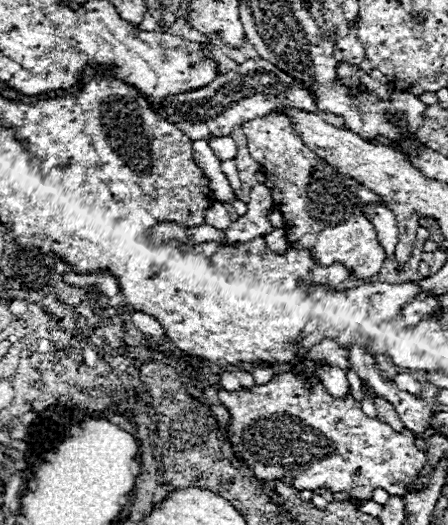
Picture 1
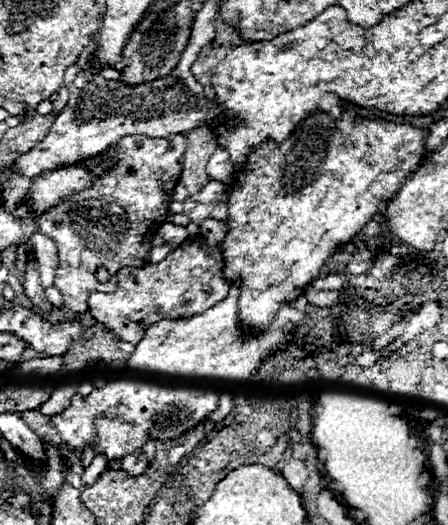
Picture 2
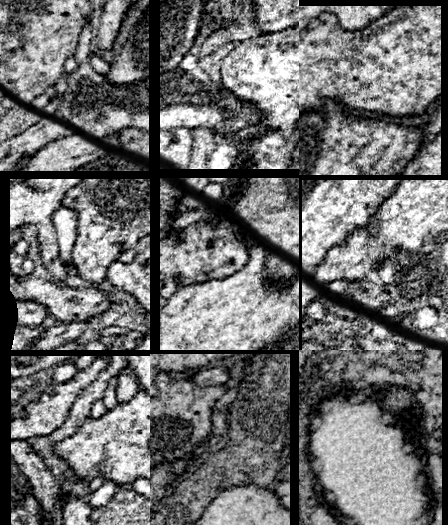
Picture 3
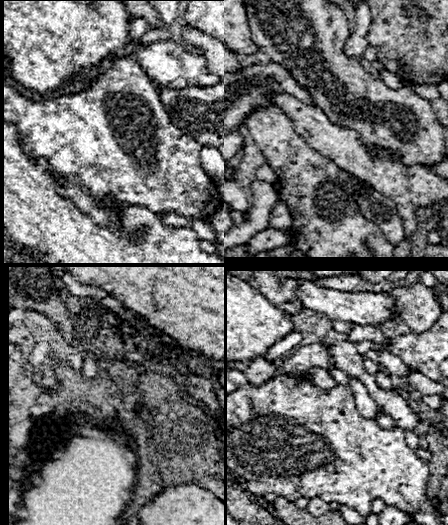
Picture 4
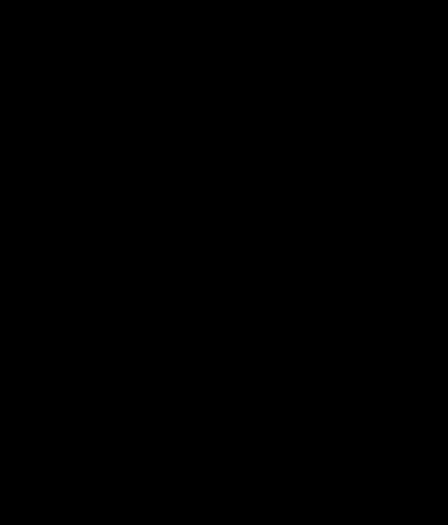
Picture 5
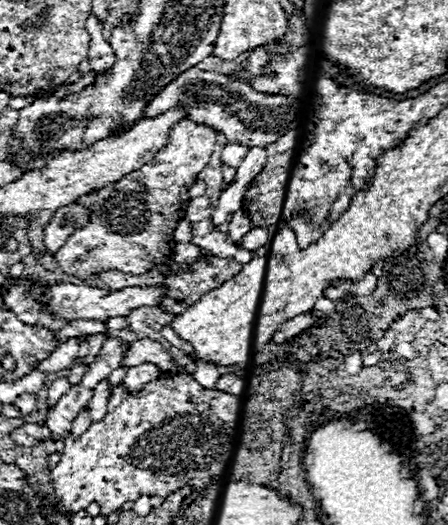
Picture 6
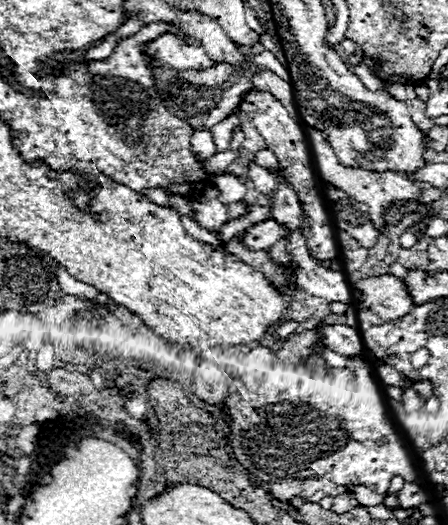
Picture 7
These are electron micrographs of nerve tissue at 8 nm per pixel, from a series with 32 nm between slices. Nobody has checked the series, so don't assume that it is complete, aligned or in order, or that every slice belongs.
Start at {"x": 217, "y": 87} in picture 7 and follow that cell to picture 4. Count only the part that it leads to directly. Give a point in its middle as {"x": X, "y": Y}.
{"x": 212, "y": 115}

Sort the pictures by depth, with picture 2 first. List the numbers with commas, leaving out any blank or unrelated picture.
2, 3, 1, 6, 4, 7

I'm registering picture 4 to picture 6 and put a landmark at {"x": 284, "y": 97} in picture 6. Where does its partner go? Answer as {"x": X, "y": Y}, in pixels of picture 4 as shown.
{"x": 191, "y": 92}

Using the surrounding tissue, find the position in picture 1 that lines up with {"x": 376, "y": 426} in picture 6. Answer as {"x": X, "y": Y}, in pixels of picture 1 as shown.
{"x": 64, "y": 431}

